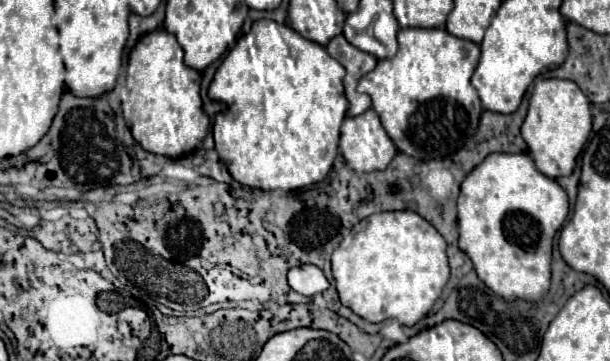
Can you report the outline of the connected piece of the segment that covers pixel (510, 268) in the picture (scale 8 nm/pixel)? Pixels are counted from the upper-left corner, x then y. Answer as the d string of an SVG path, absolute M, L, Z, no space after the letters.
M527 152L519 154L489 154L461 184L457 200L459 210L459 246L471 258L479 278L505 300L525 298L539 300L549 288L551 278L551 250L553 236L563 226L569 214L567 192L553 180L535 168L533 158Z

